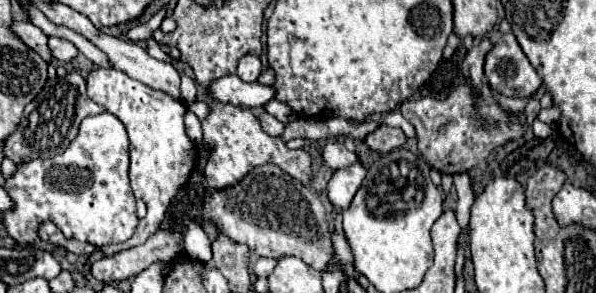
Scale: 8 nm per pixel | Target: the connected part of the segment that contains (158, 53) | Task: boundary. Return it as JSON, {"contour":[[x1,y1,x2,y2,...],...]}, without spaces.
{"contour":[[153,39,147,41,147,51,149,51,149,55,155,57,155,59,161,59,161,61,165,61,165,63,175,63,175,59,173,59,171,55,167,55]]}

